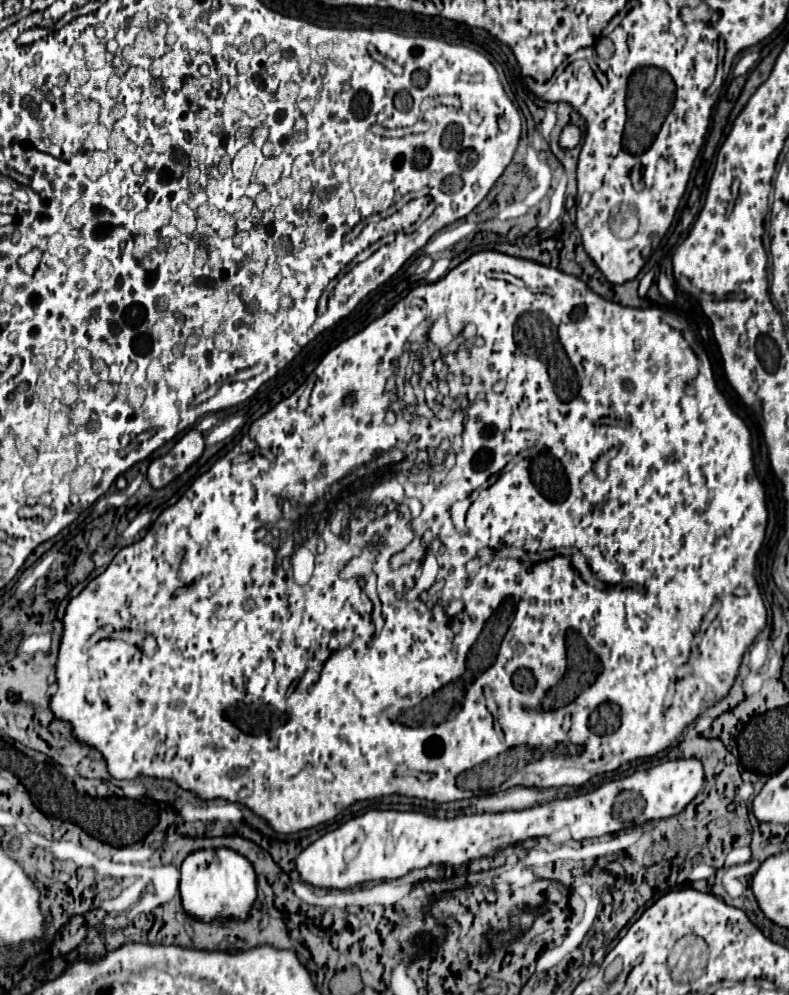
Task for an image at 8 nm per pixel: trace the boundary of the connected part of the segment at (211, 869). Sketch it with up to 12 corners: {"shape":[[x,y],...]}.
{"shape":[[228,847],[198,849],[180,867],[188,915],[246,919],[252,863]]}

